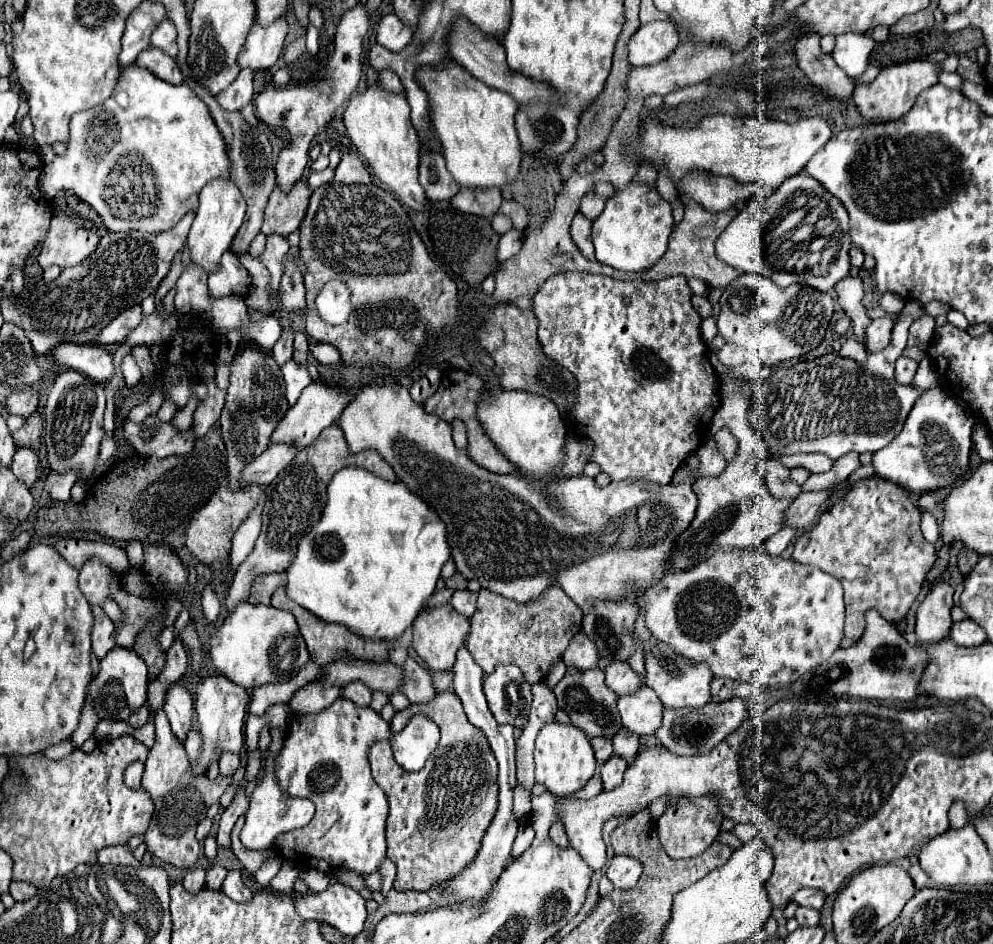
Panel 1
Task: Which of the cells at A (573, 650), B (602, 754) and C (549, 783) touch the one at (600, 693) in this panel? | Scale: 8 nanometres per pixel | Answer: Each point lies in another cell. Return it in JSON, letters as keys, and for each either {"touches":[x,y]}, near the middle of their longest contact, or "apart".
{"A":{"touches":[581,669]},"B":{"touches":[600,736]},"C":{"touches":[580,729]}}

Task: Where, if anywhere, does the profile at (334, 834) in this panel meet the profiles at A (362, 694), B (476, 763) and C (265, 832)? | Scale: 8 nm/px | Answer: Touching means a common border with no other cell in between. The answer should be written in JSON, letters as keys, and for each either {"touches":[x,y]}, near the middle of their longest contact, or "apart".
{"A":{"touches":[355,702]},"B":{"touches":[383,793]},"C":{"touches":[292,796]}}

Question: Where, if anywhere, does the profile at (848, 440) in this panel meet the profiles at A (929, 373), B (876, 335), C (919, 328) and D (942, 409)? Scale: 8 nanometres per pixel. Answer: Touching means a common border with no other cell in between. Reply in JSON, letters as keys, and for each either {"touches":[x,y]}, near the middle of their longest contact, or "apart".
{"A":{"touches":[916,386]},"B":{"touches":[889,342]},"C":{"touches":[910,327]},"D":{"touches":[901,426]}}

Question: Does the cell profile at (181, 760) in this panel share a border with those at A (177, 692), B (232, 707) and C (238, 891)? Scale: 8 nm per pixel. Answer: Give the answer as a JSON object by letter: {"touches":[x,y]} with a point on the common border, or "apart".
{"A":{"touches":[170,727]},"B":{"touches":[194,775]},"C":"apart"}

